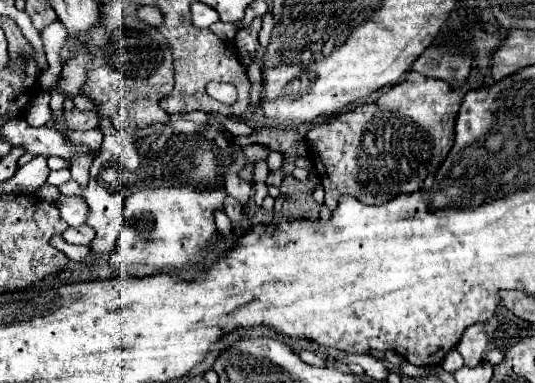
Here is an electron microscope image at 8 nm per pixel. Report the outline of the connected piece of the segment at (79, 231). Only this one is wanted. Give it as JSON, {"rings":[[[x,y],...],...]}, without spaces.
{"rings":[[[77,226],[77,228],[67,228],[67,230],[63,232],[63,238],[65,238],[69,244],[85,244],[85,246],[89,246],[89,244],[93,242],[95,234],[93,234],[93,230],[87,228],[87,226]]]}

